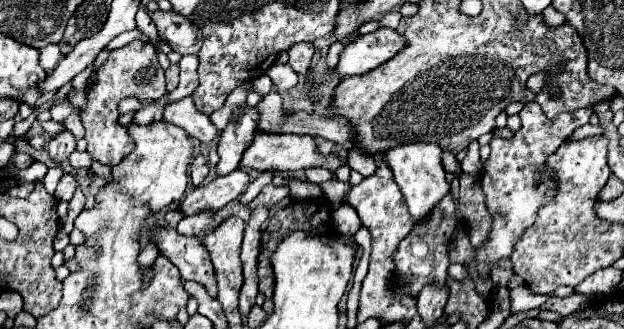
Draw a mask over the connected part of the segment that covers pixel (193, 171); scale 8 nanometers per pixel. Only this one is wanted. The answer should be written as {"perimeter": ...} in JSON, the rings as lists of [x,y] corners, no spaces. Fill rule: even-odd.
{"perimeter":[[[196,156],[192,166],[190,166],[190,180],[192,180],[192,184],[200,186],[206,176],[208,176],[208,158],[206,156]]]}

